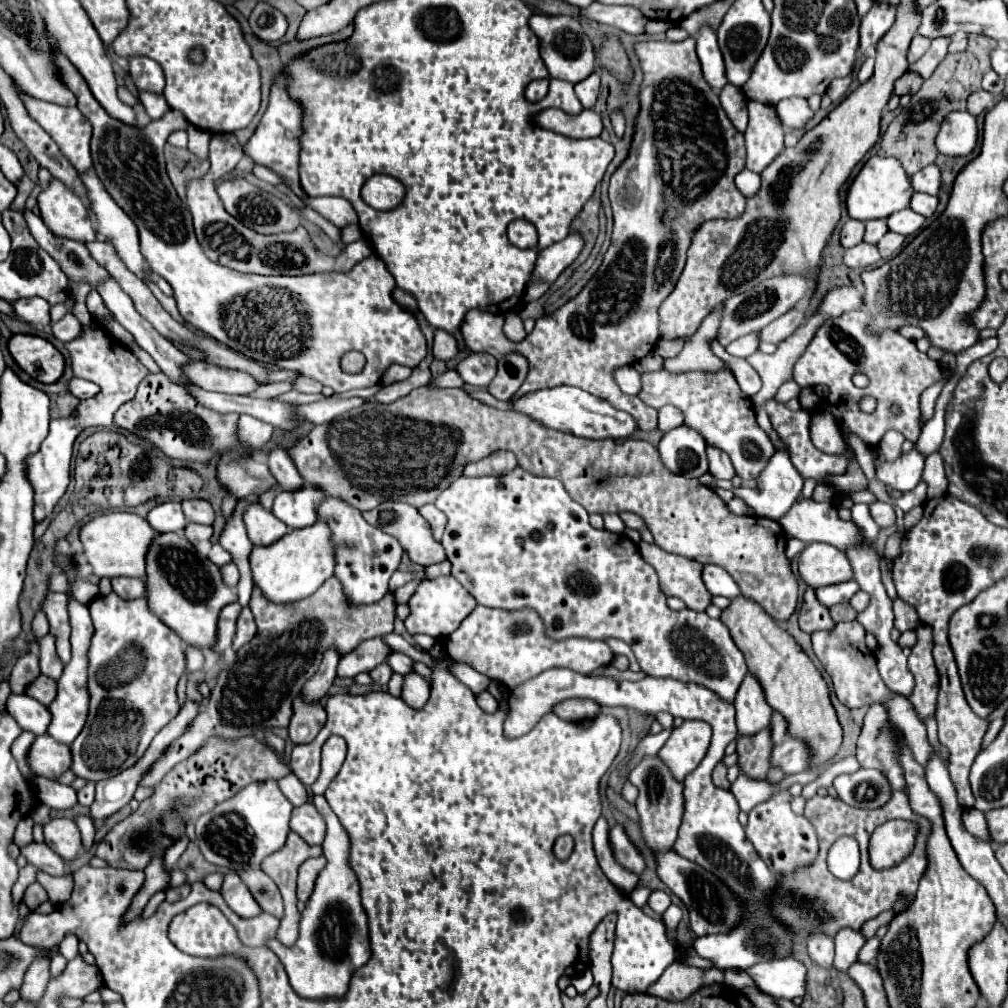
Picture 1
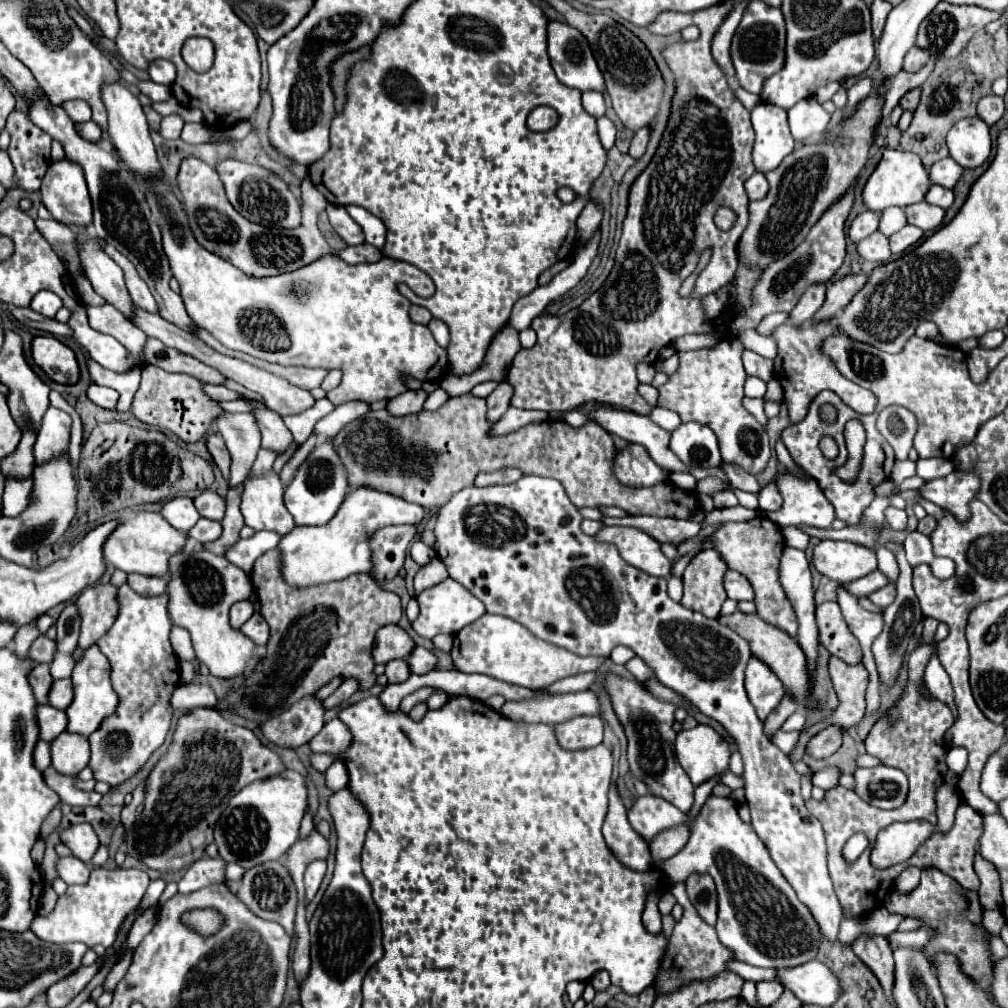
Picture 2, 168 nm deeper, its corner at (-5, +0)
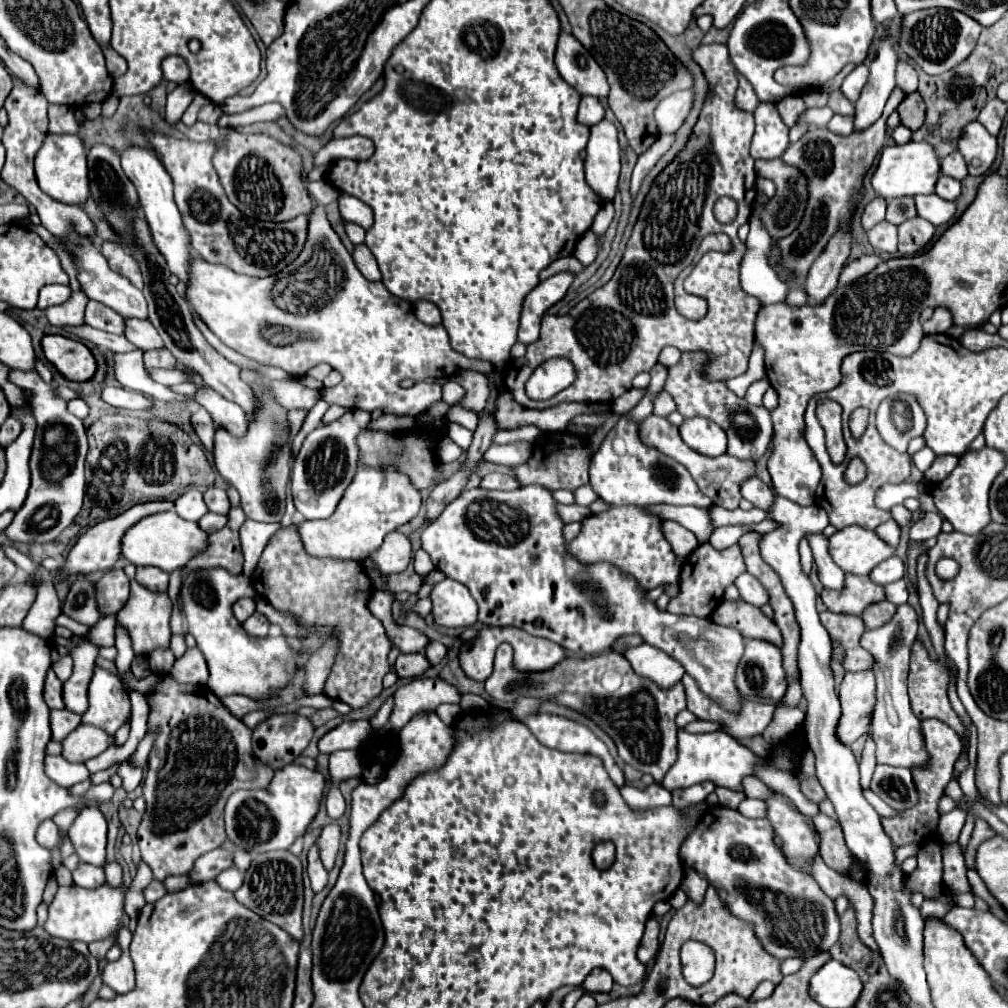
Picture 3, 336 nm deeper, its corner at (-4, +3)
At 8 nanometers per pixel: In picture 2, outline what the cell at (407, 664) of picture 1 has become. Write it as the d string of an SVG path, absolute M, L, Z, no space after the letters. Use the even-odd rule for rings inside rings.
M417 646L411 652L411 656L407 658L407 662L409 662L409 668L411 668L413 674L427 674L427 672L431 672L435 668L437 656L431 650L427 650L423 646Z

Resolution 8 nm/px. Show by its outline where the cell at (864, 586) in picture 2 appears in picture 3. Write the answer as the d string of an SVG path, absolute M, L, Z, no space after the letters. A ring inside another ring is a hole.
M894 555L894 557L882 561L880 565L876 565L876 567L872 569L872 573L870 573L870 579L872 579L876 585L888 585L888 583L892 583L892 581L902 579L904 573L906 573L904 563Z

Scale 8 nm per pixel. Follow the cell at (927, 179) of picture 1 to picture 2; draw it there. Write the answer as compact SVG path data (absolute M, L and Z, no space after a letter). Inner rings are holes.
M951 156L939 160L937 164L933 164L929 168L931 182L945 186L945 188L953 188L957 184L957 180L961 178L961 174L963 174L963 166L959 166Z

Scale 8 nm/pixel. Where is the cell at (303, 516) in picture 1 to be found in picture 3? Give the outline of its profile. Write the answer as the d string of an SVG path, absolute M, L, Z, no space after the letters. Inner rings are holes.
M350 409L340 419L328 425L320 425L306 439L304 445L294 459L292 467L292 497L294 507L306 519L328 519L338 501L342 499L346 487L352 483L358 465L358 445L356 435L364 425L370 423L370 411Z

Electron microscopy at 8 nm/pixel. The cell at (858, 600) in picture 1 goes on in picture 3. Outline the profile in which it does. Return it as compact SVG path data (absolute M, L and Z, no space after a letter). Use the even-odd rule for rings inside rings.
M904 579L886 585L884 593L886 593L886 601L890 601L894 605L902 605L902 603L908 601L908 587L906 587Z

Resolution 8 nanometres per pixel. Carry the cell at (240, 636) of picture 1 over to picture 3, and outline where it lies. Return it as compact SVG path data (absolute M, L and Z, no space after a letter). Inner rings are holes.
M254 613L252 617L248 617L248 619L242 623L242 627L246 629L246 633L250 633L250 635L254 635L254 637L266 637L270 623L268 623L268 619L266 619L262 613Z

